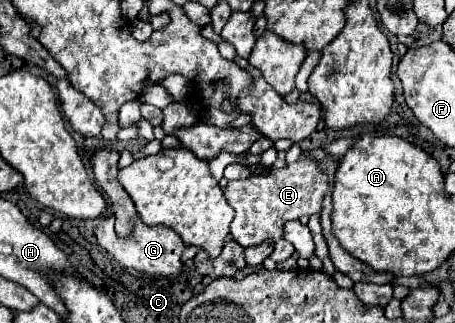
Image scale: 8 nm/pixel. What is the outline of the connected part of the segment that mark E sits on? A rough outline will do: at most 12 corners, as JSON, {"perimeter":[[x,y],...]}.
{"perimeter":[[298,159],[270,175],[228,181],[242,247],[274,241],[292,257],[286,221],[318,215],[328,177]]}

